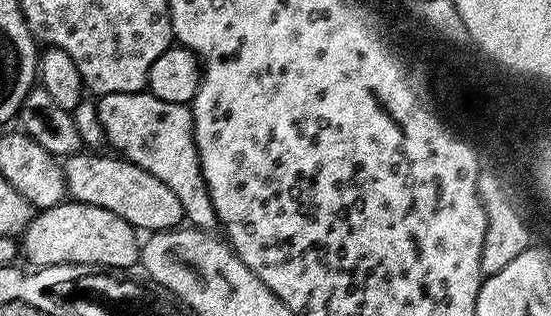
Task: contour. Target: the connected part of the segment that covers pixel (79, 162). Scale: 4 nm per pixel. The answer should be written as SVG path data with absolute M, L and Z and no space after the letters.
M82 151L64 158L65 192L72 200L91 207L103 207L138 231L149 229L145 231L150 234L176 229L185 221L183 207L167 183L155 179L151 171L143 171L143 167L120 155L104 157L103 154L101 151Z

